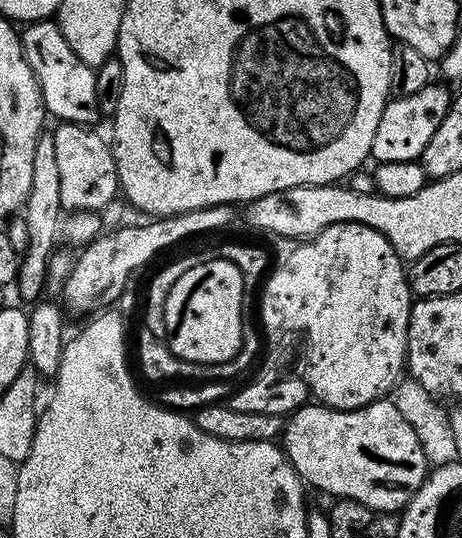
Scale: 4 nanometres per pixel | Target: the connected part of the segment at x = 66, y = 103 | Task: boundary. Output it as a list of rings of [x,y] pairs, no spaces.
[[[51,18],[38,19],[27,27],[21,36],[24,55],[40,86],[45,112],[60,123],[95,124],[95,119],[99,120],[101,114],[96,107],[98,97],[95,96],[96,73],[93,67],[86,65],[86,61],[82,61],[71,47],[71,41],[64,35],[59,22]]]

